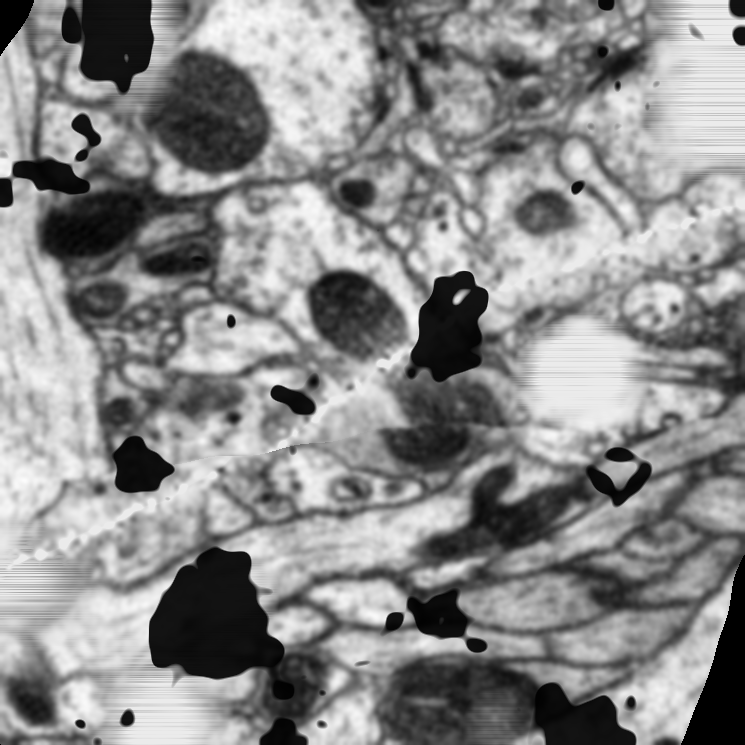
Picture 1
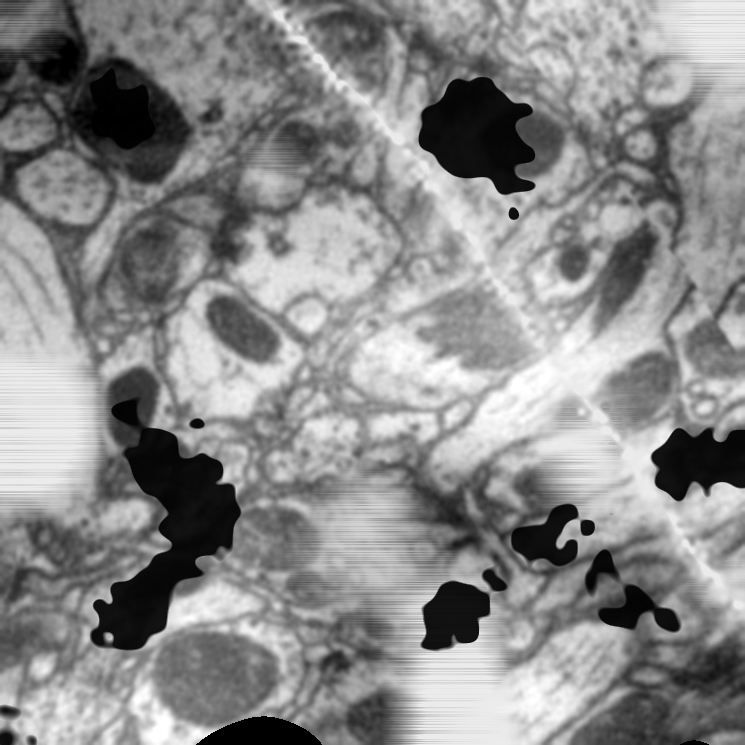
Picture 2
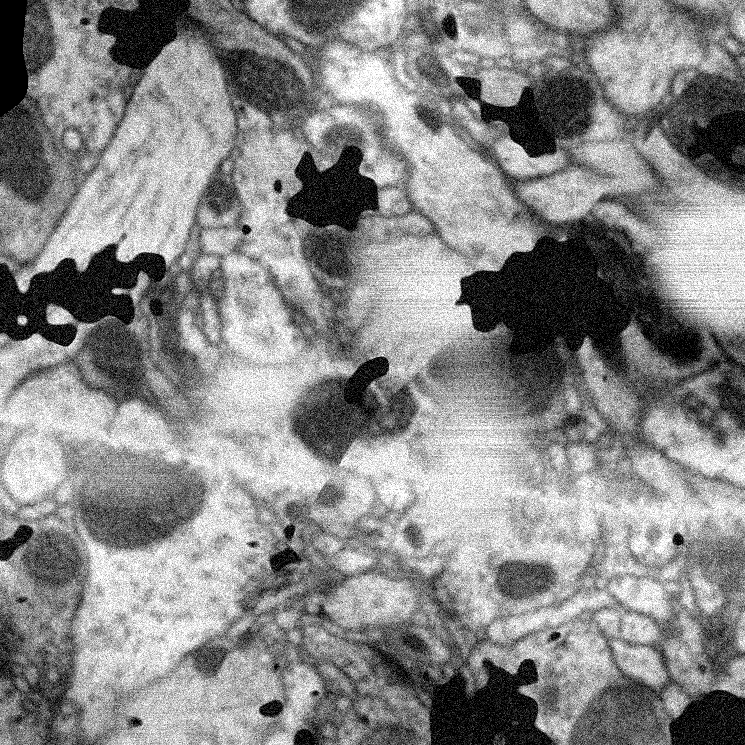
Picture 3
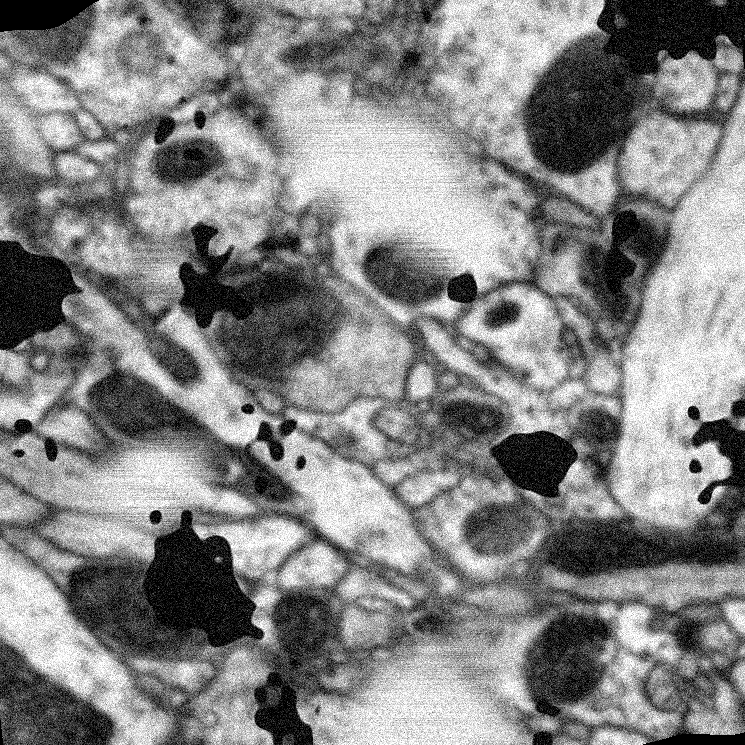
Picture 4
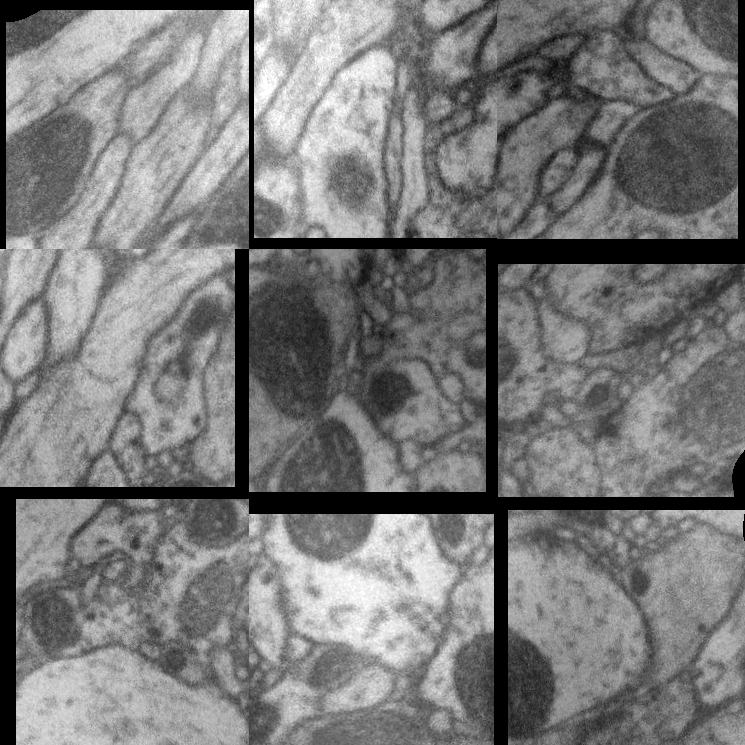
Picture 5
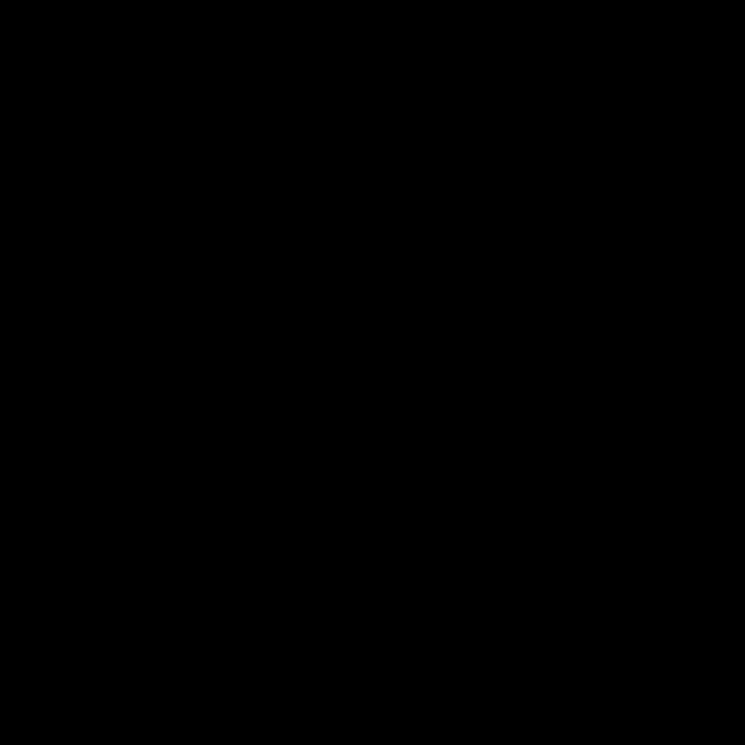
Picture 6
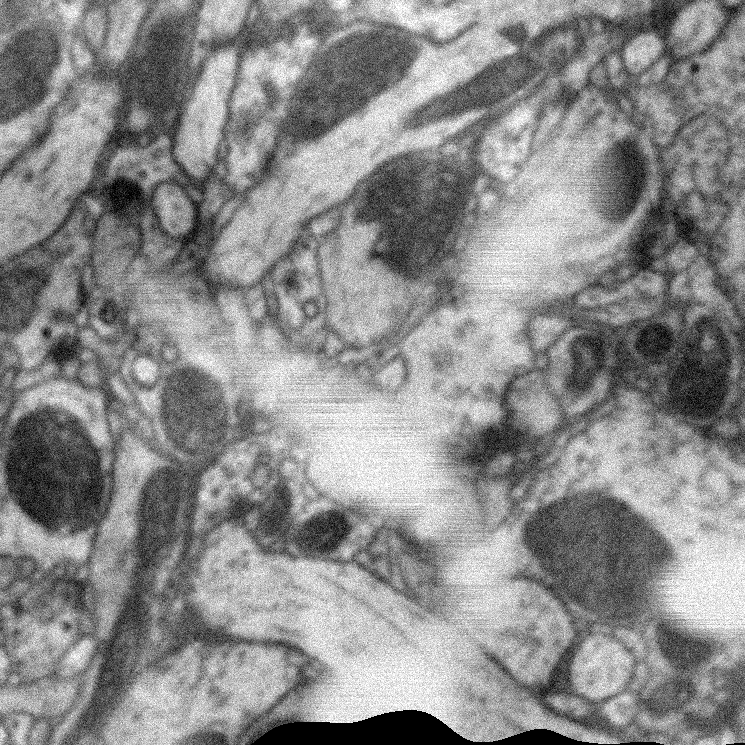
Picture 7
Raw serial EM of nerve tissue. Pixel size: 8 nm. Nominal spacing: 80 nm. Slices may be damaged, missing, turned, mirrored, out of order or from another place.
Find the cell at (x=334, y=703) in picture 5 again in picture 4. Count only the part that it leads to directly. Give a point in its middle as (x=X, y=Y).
(x=561, y=209)

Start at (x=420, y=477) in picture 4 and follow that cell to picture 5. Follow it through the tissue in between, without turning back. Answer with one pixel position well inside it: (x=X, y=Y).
(x=107, y=479)

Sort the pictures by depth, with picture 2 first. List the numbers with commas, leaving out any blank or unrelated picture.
2, 7, 4, 3, 1, 5

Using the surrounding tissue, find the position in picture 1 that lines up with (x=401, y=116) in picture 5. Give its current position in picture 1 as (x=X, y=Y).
(x=669, y=368)

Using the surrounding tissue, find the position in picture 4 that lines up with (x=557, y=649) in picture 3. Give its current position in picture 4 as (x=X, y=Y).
(x=141, y=98)

